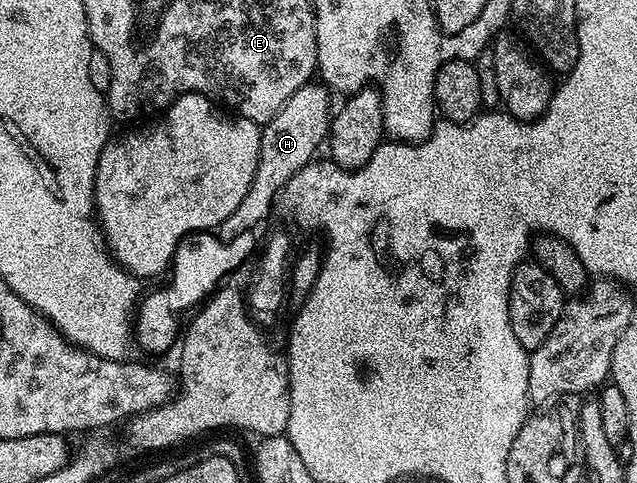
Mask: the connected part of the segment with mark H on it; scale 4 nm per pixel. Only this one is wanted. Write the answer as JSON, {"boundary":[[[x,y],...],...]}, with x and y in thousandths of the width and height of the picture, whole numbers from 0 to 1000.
{"boundary":[[[487,168],[468,182],[452,213],[446,217],[427,248],[410,265],[408,321],[402,354],[389,402],[372,424],[364,445],[358,445],[342,466],[339,484],[347,497],[364,497],[389,476],[403,476],[407,464],[418,455],[433,414],[441,406],[444,387],[460,373],[465,354],[487,340],[495,327],[499,304],[513,290],[518,273],[521,222],[518,226],[516,182],[505,172]]]}

